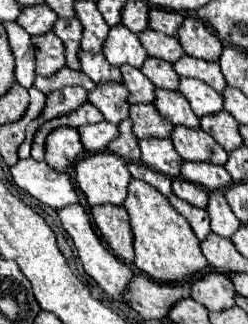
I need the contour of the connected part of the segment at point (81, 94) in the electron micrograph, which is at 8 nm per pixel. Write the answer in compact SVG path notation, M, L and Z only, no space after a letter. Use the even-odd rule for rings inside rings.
M65 87L61 91L53 91L47 95L45 99L45 109L41 111L41 115L37 119L33 119L33 123L29 123L27 127L27 135L25 135L25 143L21 143L21 147L17 149L19 159L29 159L29 147L33 141L33 135L37 131L39 125L43 125L45 121L65 115L73 109L77 109L79 105L83 105L87 101L87 91L83 87Z

